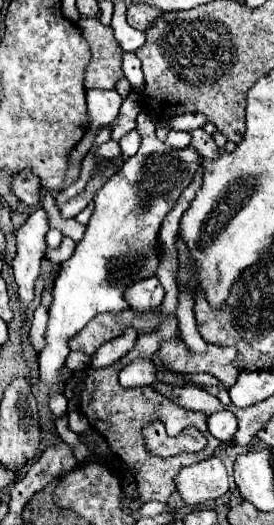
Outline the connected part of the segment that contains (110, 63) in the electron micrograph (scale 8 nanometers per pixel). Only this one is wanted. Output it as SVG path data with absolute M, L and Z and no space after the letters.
M79 18L77 22L83 38L91 50L91 62L85 68L85 88L115 88L115 82L123 78L121 70L121 48L113 38L113 30L103 26L97 18Z

